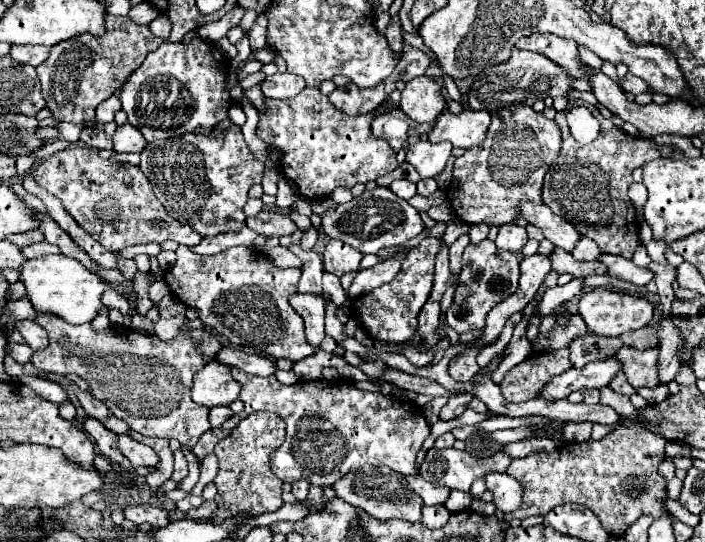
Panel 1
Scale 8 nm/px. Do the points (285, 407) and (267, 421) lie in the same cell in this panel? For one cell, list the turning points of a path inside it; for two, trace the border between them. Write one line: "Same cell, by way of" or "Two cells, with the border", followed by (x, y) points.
Two cells, with the border (241, 420), (253, 412), (271, 411), (278, 414), (285, 421), (285, 441), (282, 443), (282, 446), (276, 447), (276, 450), (270, 455), (270, 461)

